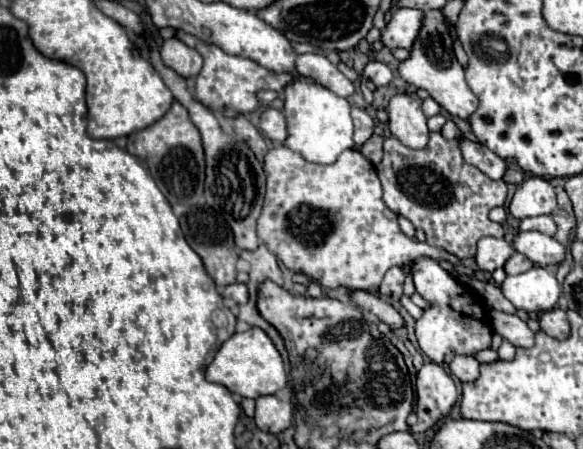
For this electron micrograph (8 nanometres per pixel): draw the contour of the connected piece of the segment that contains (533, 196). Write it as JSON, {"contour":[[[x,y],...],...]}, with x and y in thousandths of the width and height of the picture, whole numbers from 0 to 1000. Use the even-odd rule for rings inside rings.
{"contour":[[[906,394],[882,430],[875,452],[875,479],[885,488],[937,479],[954,461],[954,430],[943,403],[933,394]]]}

